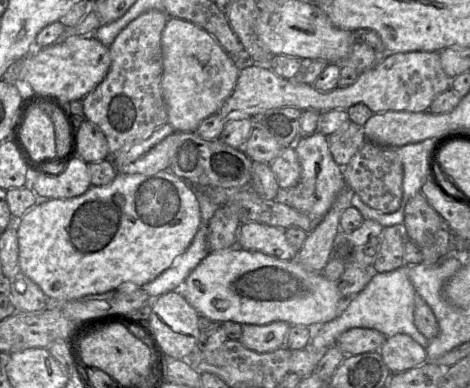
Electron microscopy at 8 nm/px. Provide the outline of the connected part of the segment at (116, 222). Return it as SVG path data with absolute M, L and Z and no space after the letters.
M161 170L155 174L118 174L107 185L91 186L84 194L67 199L45 199L36 202L18 221L16 225L18 237L18 267L29 279L35 282L52 302L77 299L90 294L101 294L118 288L121 284L143 286L164 272L174 260L183 254L191 244L201 224L201 215L196 191L185 180L177 177L169 170Z

